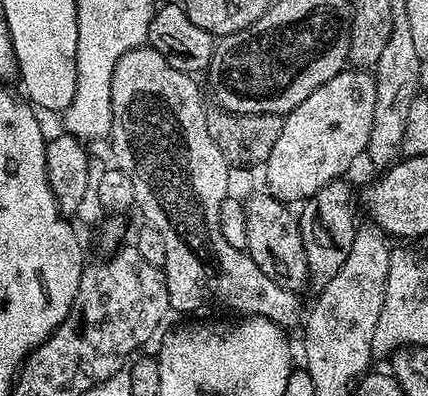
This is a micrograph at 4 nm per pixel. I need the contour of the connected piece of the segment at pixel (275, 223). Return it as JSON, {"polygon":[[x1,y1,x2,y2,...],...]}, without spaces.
{"polygon":[[262,192,263,194,255,194,249,200,244,201,246,208,246,227,248,229,248,235,246,237,246,251,257,268,261,269,261,272,265,272,265,276,273,280,279,287,283,287,286,290,292,292,302,291,303,286,307,286,310,274,308,272,307,258,304,256,304,242,301,240,300,226,298,217,286,203,283,203,279,199,273,197,269,192]]}

